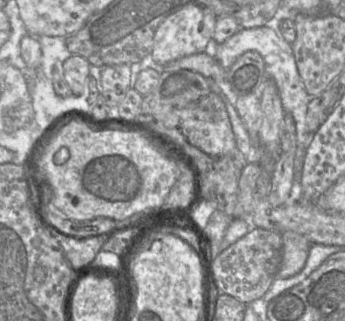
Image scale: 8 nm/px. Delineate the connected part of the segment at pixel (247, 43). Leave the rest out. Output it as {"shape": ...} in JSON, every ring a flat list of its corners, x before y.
{"shape":[[269,26,240,28,232,37,221,44,213,44,210,52,221,66,230,68,245,52,258,52,265,62,267,76,275,83,284,111,294,120,297,135,297,152,295,157,295,179,300,181,304,153,309,145,310,131,307,127,306,113,309,101,312,99,307,93,299,75,291,44,283,39,277,31]]}

